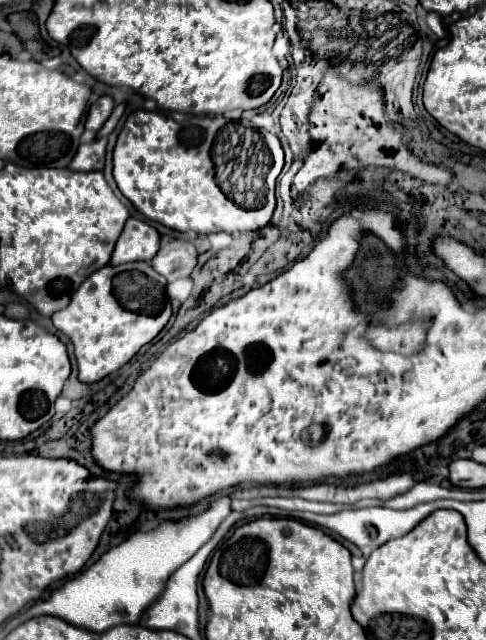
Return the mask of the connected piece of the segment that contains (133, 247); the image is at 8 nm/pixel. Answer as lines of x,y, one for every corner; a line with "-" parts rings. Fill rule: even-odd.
128,219
124,231
114,247
110,263
128,263
128,261
152,261
160,247
158,231
140,219

